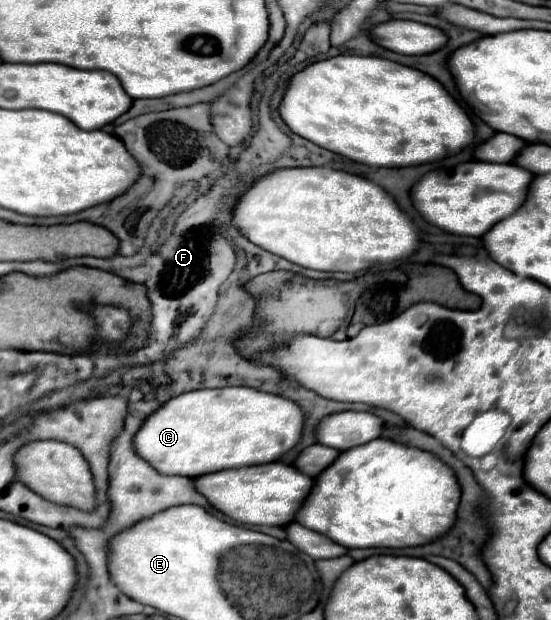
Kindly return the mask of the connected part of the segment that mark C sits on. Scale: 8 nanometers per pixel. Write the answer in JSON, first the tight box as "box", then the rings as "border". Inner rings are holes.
{"box":[133,387,303,477],"border":[[[251,387],[181,393],[153,411],[133,437],[133,449],[163,475],[197,477],[229,467],[273,463],[299,443],[303,411],[291,399]]]}

